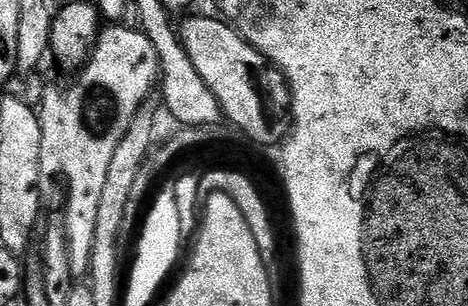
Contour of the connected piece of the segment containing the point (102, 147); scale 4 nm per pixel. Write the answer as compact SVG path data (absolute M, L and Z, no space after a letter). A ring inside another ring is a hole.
M112 23L96 38L92 56L84 62L75 74L76 82L69 89L48 89L38 104L42 143L40 144L41 166L64 173L68 184L68 206L64 209L62 220L68 233L70 247L70 267L73 274L84 275L88 271L88 260L94 247L94 227L98 223L98 203L102 200L102 187L106 184L106 171L110 168L110 158L114 147L122 143L134 115L138 115L141 105L153 96L160 76L160 56L154 51L154 43L146 39L139 28L127 29L124 23Z

